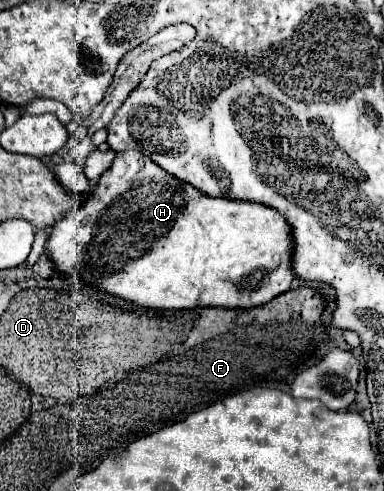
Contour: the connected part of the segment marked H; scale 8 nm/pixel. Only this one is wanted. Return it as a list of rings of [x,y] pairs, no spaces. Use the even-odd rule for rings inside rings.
[[[123,151],[117,153],[113,165],[99,177],[97,189],[69,215],[65,215],[61,221],[57,221],[51,227],[49,239],[47,239],[47,257],[53,263],[53,269],[73,281],[79,281],[83,285],[95,287],[105,291],[107,295],[113,295],[117,299],[123,299],[127,303],[145,307],[145,309],[155,309],[155,311],[189,311],[197,307],[221,307],[221,309],[251,309],[263,303],[269,303],[273,297],[285,293],[293,285],[293,271],[291,271],[291,251],[293,251],[293,239],[291,239],[291,227],[285,221],[283,215],[277,211],[259,205],[259,203],[249,203],[249,201],[231,201],[231,199],[217,199],[217,197],[207,197],[201,191],[193,189],[191,185],[171,177],[165,173],[161,167],[157,167],[151,159],[143,157],[139,151]]]

